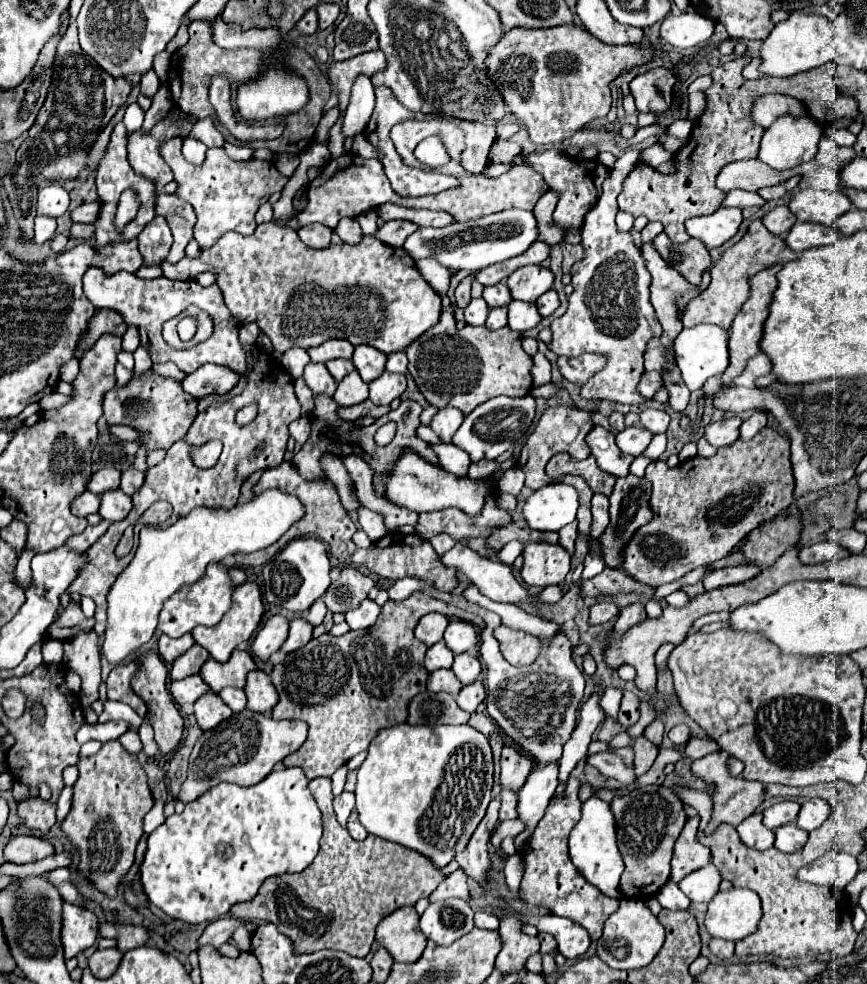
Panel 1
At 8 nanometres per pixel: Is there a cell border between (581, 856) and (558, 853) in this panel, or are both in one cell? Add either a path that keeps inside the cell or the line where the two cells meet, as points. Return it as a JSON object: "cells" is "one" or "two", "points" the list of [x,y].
{"cells":"two","points":[[583,803],[582,818],[572,828],[569,835],[570,860],[578,869],[578,872],[591,885],[597,886],[603,895],[621,899]]}

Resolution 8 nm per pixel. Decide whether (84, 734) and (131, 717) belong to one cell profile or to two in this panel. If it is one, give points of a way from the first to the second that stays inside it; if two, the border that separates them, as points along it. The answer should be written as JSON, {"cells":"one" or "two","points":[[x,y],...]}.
{"cells":"two","points":[[99,721],[104,723],[109,721],[123,720],[129,724],[129,731]]}

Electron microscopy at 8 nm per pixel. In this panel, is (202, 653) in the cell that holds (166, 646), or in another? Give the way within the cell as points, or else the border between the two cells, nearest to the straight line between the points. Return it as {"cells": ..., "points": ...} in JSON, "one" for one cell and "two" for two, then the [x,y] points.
{"cells":"two","points":[[169,666],[171,666],[180,656],[182,656],[184,652],[187,652],[195,643]]}

